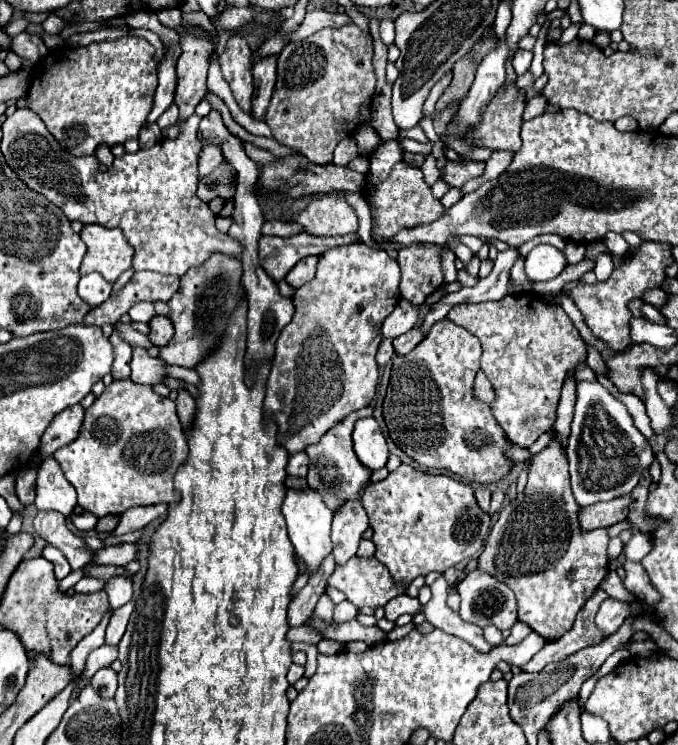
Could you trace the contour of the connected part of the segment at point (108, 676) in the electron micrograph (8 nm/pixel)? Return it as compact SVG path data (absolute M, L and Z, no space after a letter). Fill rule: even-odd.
M101 668L101 670L91 678L91 686L95 686L95 690L103 696L103 700L115 698L117 674L115 674L111 668Z

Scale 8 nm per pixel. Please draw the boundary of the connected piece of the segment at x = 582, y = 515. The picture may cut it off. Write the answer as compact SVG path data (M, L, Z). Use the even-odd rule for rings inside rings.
M619 496L609 502L599 502L587 508L579 508L579 526L583 528L583 532L589 532L589 530L607 528L615 522L621 522L627 518L629 502L631 496Z

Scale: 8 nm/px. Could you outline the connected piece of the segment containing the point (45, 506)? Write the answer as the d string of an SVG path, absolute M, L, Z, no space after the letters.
M51 456L45 458L37 472L37 510L57 510L63 516L71 516L77 506L73 484L63 476L59 462Z

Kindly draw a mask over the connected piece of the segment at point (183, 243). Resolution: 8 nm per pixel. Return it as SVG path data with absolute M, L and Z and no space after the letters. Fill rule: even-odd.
M29 108L15 110L3 122L3 142L1 152L7 164L17 172L17 176L35 192L47 196L55 206L59 206L69 220L79 220L83 224L101 224L105 228L121 228L125 240L133 246L133 268L135 270L153 270L159 274L183 276L189 268L201 266L209 260L211 254L221 252L229 256L241 256L241 246L229 234L221 234L215 230L215 214L209 210L205 202L197 198L197 160L203 144L197 140L199 116L193 114L189 120L181 124L181 134L175 140L159 140L153 148L139 150L137 154L125 154L123 158L115 158L109 170L101 170L97 158L73 158L67 154L57 140L49 134L43 120Z

